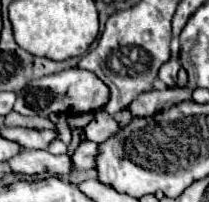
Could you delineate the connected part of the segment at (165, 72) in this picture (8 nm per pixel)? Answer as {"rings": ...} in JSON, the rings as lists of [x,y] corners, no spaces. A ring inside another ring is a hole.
{"rings":[[[172,55],[172,57],[160,67],[158,77],[160,77],[166,85],[176,85],[176,73],[178,73],[178,69],[180,69],[180,61],[178,61],[178,57]]]}

